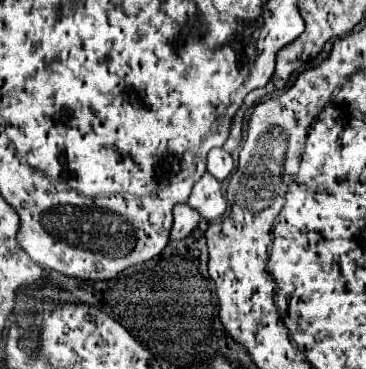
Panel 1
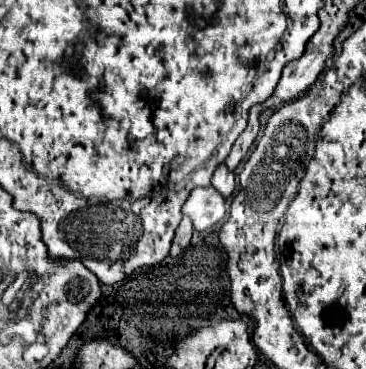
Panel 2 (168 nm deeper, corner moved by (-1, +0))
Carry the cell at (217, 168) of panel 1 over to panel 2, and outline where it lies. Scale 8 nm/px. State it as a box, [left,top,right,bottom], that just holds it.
[212,165,236,197]

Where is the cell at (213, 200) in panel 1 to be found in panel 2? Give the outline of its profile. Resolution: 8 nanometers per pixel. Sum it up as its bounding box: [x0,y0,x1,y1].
[182,187,226,231]

